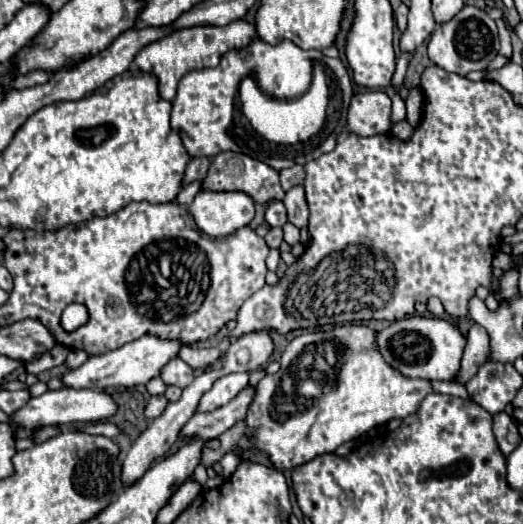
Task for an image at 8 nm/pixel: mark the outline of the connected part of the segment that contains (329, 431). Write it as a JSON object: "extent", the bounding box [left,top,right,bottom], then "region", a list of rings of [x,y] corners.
{"extent":[247,325,433,469],"region":[[[337,325],[329,331],[309,331],[297,335],[281,357],[281,369],[267,375],[257,383],[255,403],[247,413],[249,435],[255,431],[253,445],[267,453],[277,469],[295,469],[303,463],[313,461],[319,455],[333,453],[341,443],[357,439],[365,431],[383,425],[391,419],[405,419],[413,415],[423,397],[433,393],[433,385],[427,379],[411,379],[401,371],[393,369],[381,355],[377,345],[377,331],[365,325]]]}

